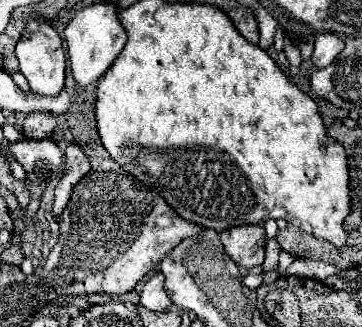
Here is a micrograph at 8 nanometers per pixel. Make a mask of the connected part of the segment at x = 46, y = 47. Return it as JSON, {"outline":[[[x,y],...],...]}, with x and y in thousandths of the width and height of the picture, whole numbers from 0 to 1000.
{"outline":[[[77,64],[66,107],[44,138],[44,174],[55,187],[55,223],[72,235],[83,278],[99,291],[160,291],[182,242],[182,162],[171,150],[171,119],[138,70]]]}

